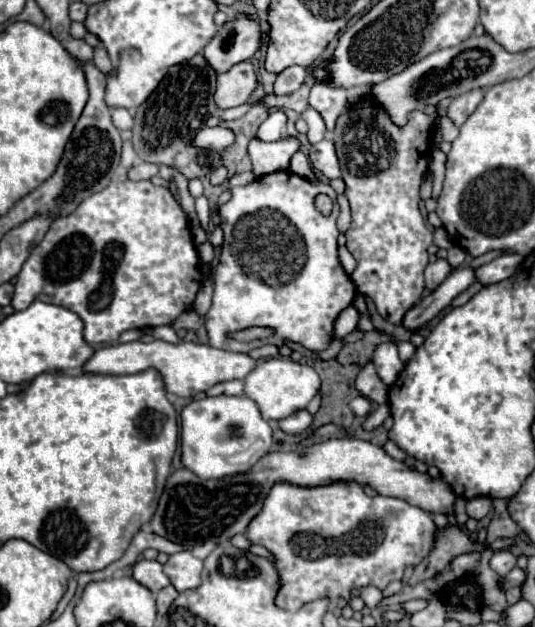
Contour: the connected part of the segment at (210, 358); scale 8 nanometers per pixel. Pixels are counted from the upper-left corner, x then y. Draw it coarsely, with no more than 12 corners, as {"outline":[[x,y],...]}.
{"outline":[[134,341],[98,349],[84,371],[162,373],[194,397],[256,367],[246,353],[194,341]]}

